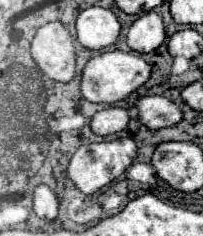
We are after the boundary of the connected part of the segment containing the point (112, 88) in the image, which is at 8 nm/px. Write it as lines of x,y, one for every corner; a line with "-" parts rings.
109,51
103,55
97,55
87,61
81,73
81,93
91,103
103,103
111,105
127,95
131,95
137,87
141,87
151,75
149,63
139,53
123,53
123,51

